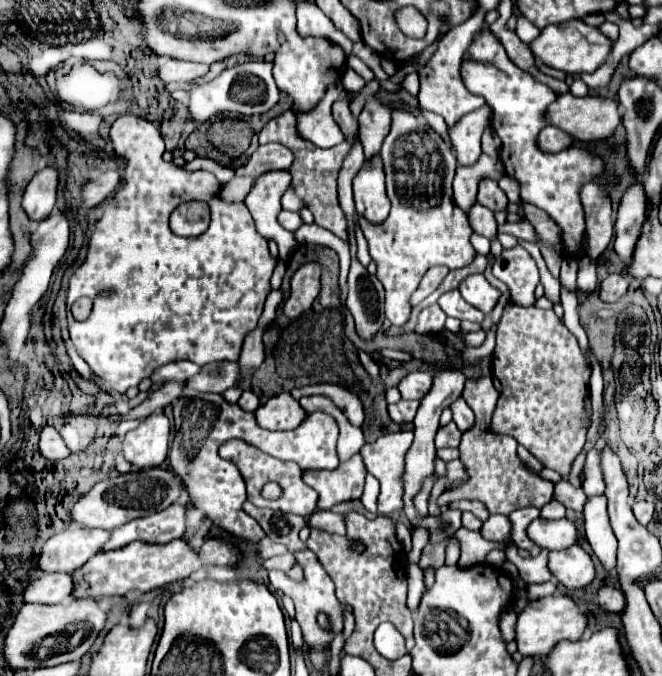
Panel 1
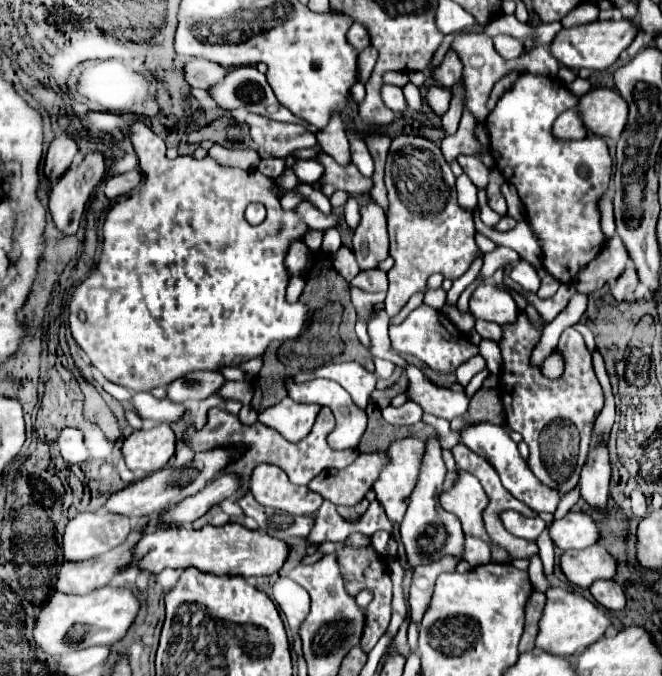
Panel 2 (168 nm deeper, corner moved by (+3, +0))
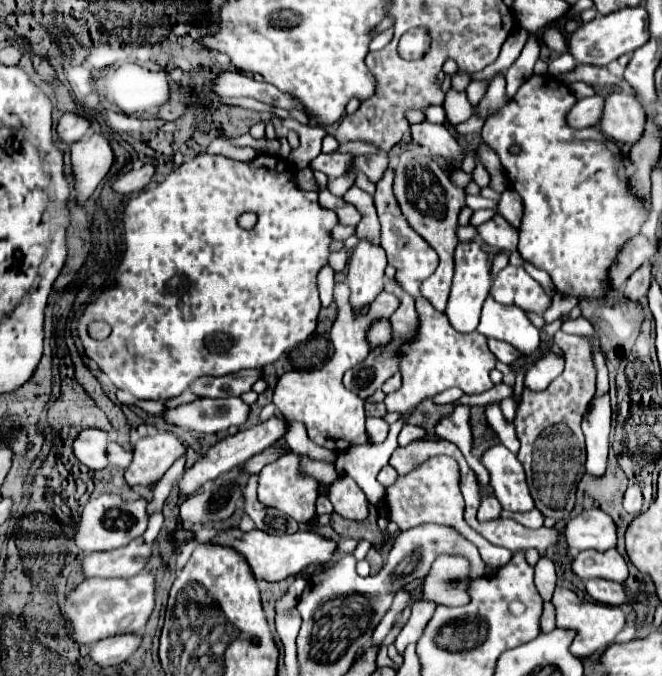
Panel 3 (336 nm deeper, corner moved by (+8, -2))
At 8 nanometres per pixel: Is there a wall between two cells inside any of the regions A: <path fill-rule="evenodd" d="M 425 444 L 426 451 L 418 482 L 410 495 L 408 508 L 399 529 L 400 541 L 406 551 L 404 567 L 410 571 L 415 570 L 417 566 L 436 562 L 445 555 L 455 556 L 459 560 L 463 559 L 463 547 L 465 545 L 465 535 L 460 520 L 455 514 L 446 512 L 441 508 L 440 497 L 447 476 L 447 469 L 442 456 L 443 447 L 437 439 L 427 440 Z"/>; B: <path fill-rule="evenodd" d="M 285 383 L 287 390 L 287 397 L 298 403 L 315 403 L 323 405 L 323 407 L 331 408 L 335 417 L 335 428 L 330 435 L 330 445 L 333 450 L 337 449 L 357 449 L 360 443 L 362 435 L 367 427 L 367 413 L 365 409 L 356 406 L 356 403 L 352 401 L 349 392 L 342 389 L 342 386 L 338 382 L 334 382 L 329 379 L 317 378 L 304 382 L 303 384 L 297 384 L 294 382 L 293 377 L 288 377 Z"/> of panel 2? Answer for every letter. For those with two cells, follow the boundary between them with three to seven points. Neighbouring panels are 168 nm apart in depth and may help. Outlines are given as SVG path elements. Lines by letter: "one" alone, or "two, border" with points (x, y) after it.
A: one
B: one

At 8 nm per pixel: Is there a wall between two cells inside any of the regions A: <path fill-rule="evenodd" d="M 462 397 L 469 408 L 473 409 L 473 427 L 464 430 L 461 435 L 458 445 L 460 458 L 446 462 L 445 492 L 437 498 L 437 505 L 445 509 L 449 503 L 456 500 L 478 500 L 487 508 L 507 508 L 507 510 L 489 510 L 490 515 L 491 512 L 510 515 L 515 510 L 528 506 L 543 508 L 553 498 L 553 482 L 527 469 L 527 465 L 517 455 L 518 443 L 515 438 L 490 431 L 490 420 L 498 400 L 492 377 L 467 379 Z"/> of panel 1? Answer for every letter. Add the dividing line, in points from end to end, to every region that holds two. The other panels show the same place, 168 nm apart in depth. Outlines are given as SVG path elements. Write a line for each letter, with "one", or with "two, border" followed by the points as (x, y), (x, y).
A: two, border (460, 458), (468, 474), (468, 479), (464, 483), (455, 485), (445, 491)

